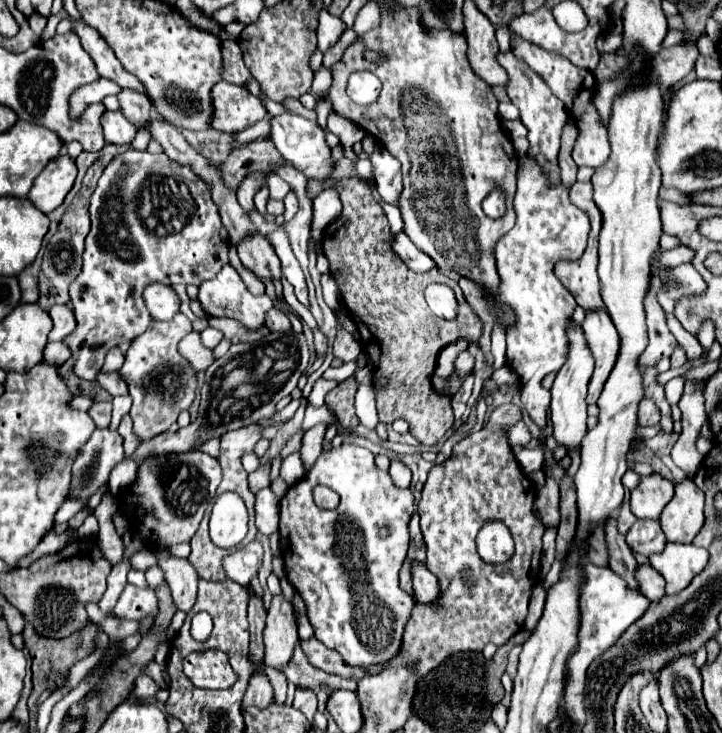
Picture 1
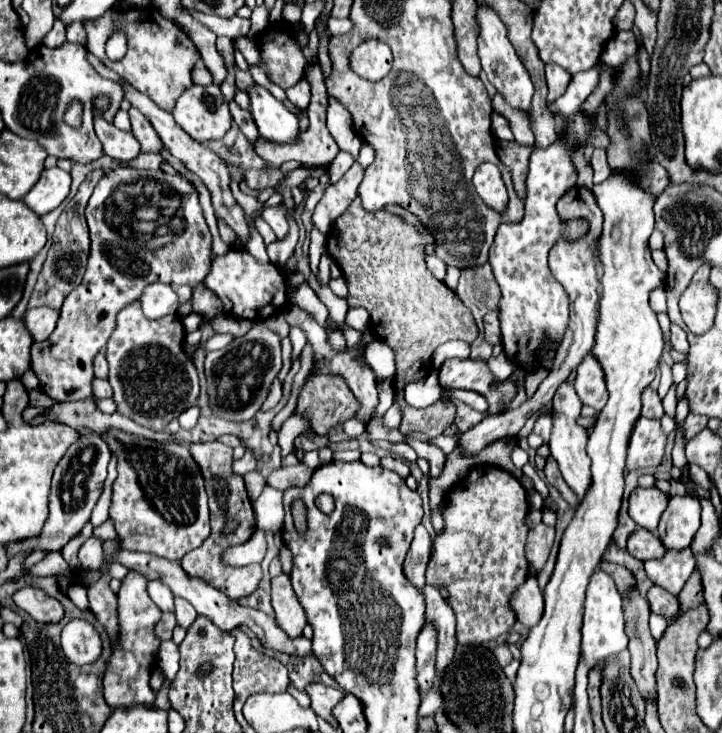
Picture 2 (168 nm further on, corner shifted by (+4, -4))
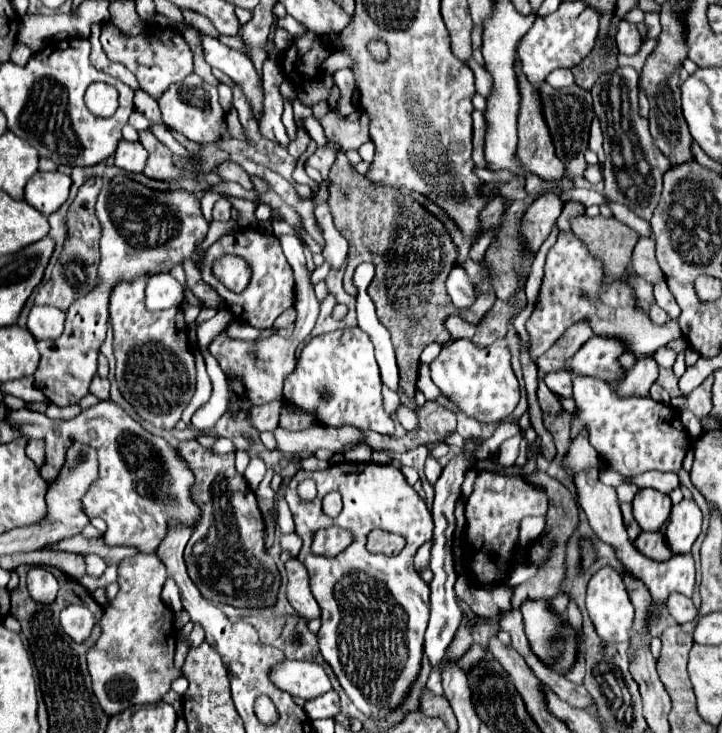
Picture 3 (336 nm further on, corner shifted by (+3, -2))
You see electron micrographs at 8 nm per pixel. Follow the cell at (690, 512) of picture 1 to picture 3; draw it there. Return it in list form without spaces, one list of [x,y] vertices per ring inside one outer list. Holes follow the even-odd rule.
[[[683,499],[681,503],[673,505],[665,529],[669,549],[673,553],[689,553],[691,545],[701,533],[701,525],[703,525],[703,513],[695,501]]]

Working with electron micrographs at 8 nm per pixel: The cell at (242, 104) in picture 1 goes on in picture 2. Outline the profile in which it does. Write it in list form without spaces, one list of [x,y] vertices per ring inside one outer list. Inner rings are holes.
[[[192,85],[178,99],[170,111],[174,121],[198,143],[222,139],[232,125],[228,103],[216,85]]]

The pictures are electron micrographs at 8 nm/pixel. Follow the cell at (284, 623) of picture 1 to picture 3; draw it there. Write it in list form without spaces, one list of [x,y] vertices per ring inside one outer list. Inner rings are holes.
[[[289,559],[285,563],[285,569],[287,569],[287,599],[291,603],[291,607],[301,615],[305,617],[307,621],[311,619],[317,619],[319,617],[319,605],[317,601],[313,599],[311,591],[309,591],[309,575],[303,567],[303,563],[299,559]]]

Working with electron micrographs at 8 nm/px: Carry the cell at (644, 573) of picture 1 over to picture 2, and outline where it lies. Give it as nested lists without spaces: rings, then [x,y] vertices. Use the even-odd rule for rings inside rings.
[[[656,585],[648,591],[648,601],[650,601],[650,611],[666,617],[668,621],[680,613],[678,597],[674,597],[672,593],[668,593]]]

